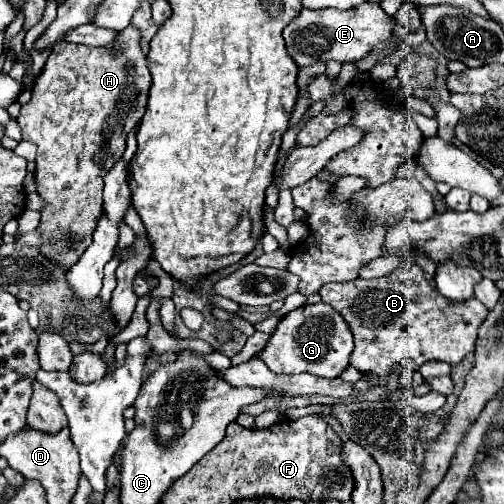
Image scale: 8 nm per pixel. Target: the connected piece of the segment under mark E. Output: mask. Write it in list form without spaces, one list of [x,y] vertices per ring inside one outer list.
[[[364,2],[362,6],[350,8],[350,10],[308,10],[302,8],[302,12],[284,28],[284,40],[286,50],[290,58],[302,68],[310,66],[318,60],[338,60],[338,62],[356,62],[362,60],[376,44],[386,42],[392,36],[392,18],[380,8],[380,4]]]

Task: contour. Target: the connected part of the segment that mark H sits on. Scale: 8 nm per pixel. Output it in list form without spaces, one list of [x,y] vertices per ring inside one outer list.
[[[128,26],[118,34],[118,46],[122,52],[110,54],[106,48],[90,48],[82,44],[56,42],[50,50],[50,56],[44,64],[44,70],[32,86],[32,100],[22,106],[18,124],[22,128],[22,140],[30,140],[38,146],[36,152],[36,184],[38,194],[44,198],[46,206],[42,210],[42,222],[38,230],[42,232],[44,244],[42,254],[50,260],[72,266],[80,254],[92,242],[92,232],[96,220],[102,214],[102,188],[104,174],[114,166],[114,162],[124,154],[128,132],[140,124],[148,90],[150,90],[150,70],[146,56],[140,50],[140,32],[134,26]]]

